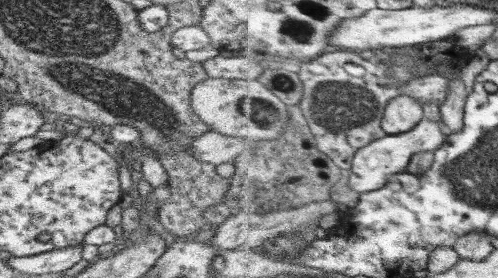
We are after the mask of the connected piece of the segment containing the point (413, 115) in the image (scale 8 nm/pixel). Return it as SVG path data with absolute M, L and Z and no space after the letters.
M403 95L388 104L383 126L389 135L403 134L414 130L425 117L424 104L411 95Z

